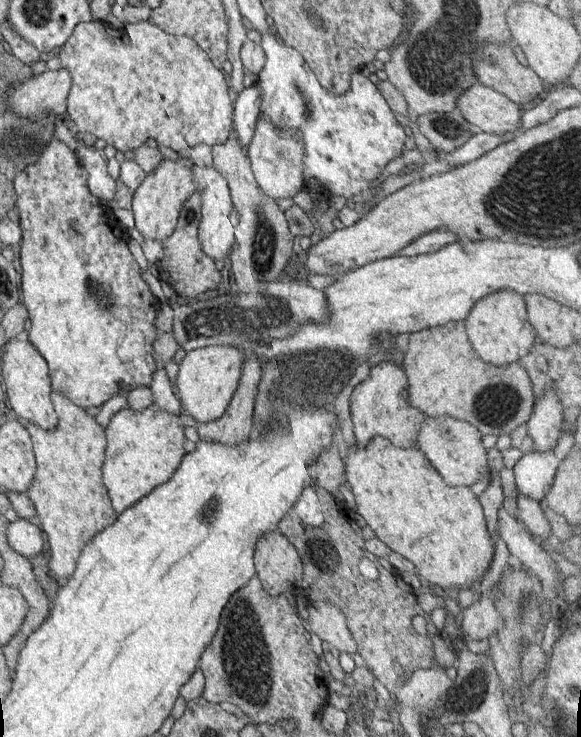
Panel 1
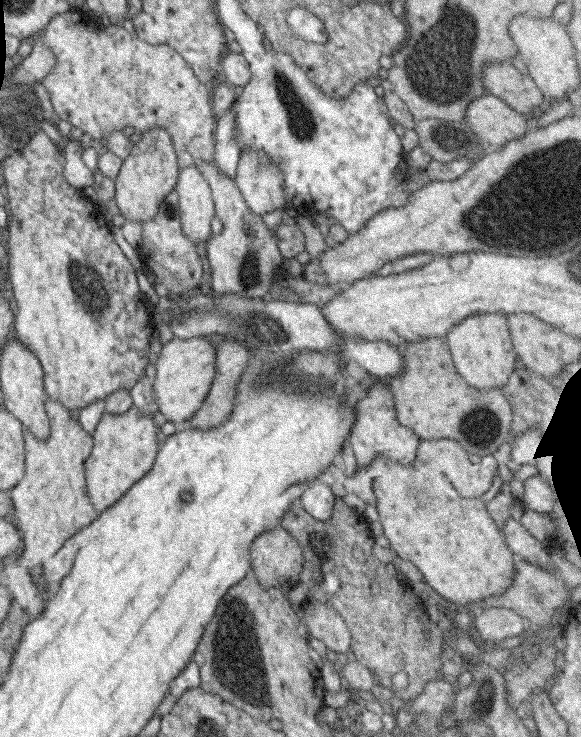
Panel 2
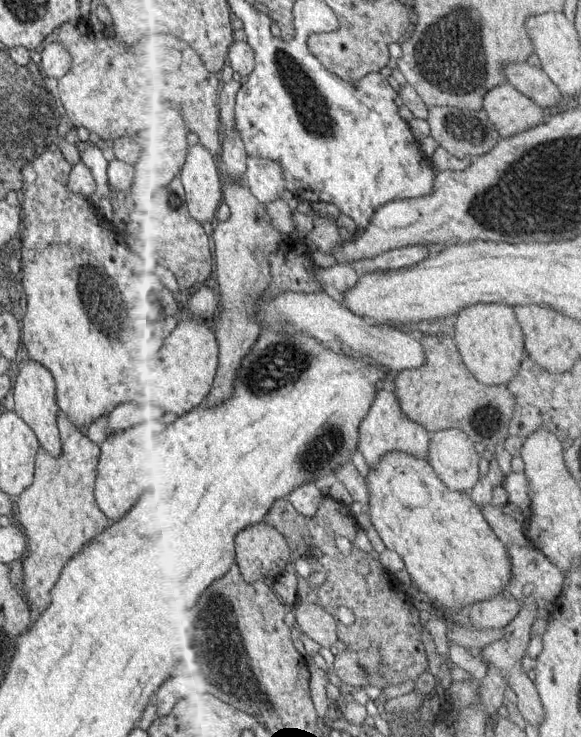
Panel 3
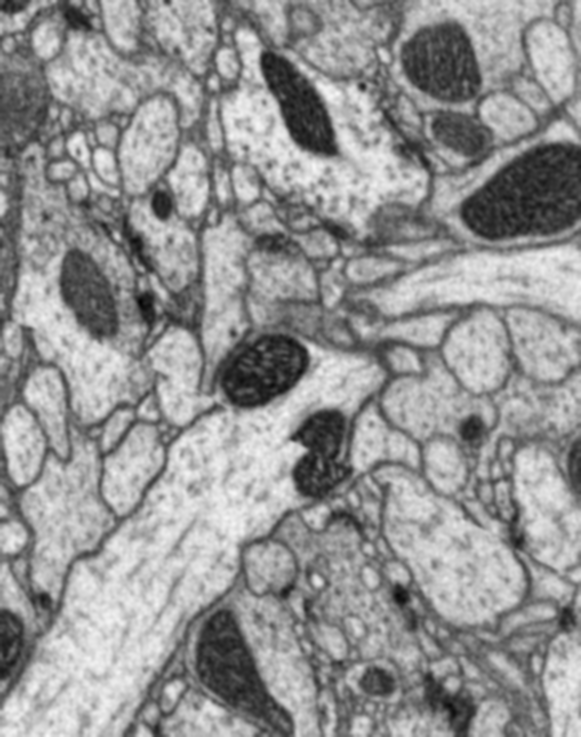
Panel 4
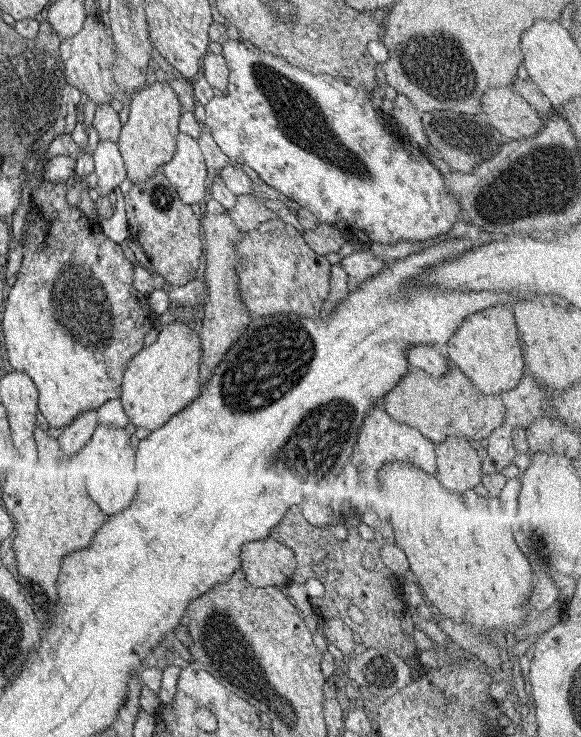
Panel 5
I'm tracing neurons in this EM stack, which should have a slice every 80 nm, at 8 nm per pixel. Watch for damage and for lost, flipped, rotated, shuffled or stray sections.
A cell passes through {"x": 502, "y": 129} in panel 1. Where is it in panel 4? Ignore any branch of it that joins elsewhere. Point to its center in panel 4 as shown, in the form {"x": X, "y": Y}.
{"x": 508, "y": 119}

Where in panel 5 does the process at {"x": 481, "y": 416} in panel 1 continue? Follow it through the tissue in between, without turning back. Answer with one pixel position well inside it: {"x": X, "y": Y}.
{"x": 440, "y": 407}

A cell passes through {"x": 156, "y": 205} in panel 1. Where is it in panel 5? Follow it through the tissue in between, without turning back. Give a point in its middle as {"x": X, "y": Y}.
{"x": 151, "y": 135}

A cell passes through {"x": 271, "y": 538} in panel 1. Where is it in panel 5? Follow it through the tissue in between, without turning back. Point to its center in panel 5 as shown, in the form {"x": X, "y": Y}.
{"x": 268, "y": 563}

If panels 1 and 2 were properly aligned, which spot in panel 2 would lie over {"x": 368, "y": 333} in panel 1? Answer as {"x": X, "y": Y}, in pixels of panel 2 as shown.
{"x": 359, "y": 352}

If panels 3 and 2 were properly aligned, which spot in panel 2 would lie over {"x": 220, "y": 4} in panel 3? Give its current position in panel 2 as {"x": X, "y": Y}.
{"x": 209, "y": 15}

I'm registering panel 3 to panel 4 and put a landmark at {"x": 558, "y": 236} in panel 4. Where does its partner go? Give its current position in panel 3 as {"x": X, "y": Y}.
{"x": 567, "y": 231}

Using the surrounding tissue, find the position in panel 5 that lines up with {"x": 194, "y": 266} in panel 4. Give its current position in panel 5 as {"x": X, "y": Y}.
{"x": 200, "y": 256}

